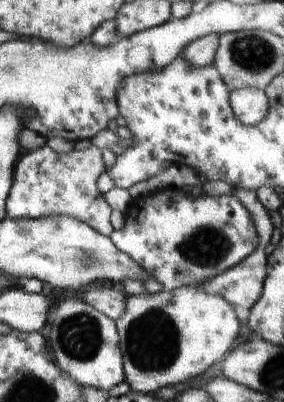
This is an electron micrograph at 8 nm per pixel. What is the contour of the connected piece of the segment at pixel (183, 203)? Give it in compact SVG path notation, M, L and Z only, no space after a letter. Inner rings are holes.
M160 189L150 195L138 197L137 199L131 199L128 208L123 211L124 225L120 230L112 231L109 236L110 240L114 243L117 249L125 252L133 258L140 266L143 266L152 276L153 280L156 280L165 286L169 291L180 287L187 286L199 286L202 281L205 281L211 276L216 276L225 270L231 269L236 266L240 261L243 261L251 252L256 250L258 246L258 234L254 227L253 220L250 218L250 213L246 210L246 207L234 196L234 195L222 195L215 197L214 195L203 194L198 197L189 196L184 189Z

